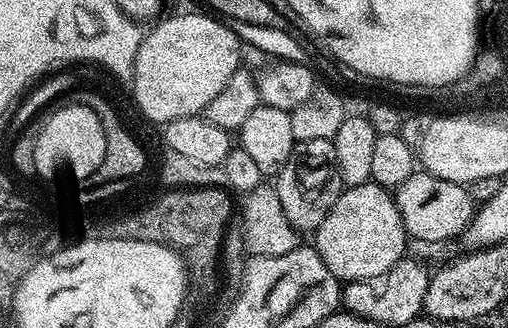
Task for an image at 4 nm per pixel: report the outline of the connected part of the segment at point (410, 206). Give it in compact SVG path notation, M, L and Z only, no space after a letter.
M417 171L394 190L398 215L402 215L404 230L415 241L452 241L461 236L472 221L474 202L467 188L458 183L447 182L434 175Z

